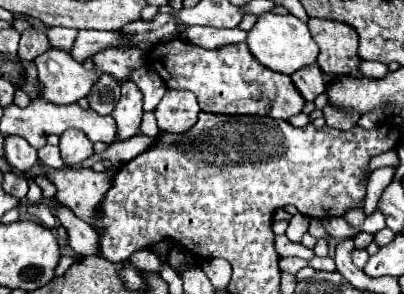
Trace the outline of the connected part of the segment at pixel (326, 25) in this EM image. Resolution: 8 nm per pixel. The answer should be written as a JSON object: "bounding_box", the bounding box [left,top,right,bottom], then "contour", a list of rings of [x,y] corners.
{"bounding_box":[307,18,361,74],"contour":[[[309,18],[307,26],[321,48],[317,64],[325,74],[357,74],[361,64],[357,58],[359,38],[351,26],[321,18]]]}

